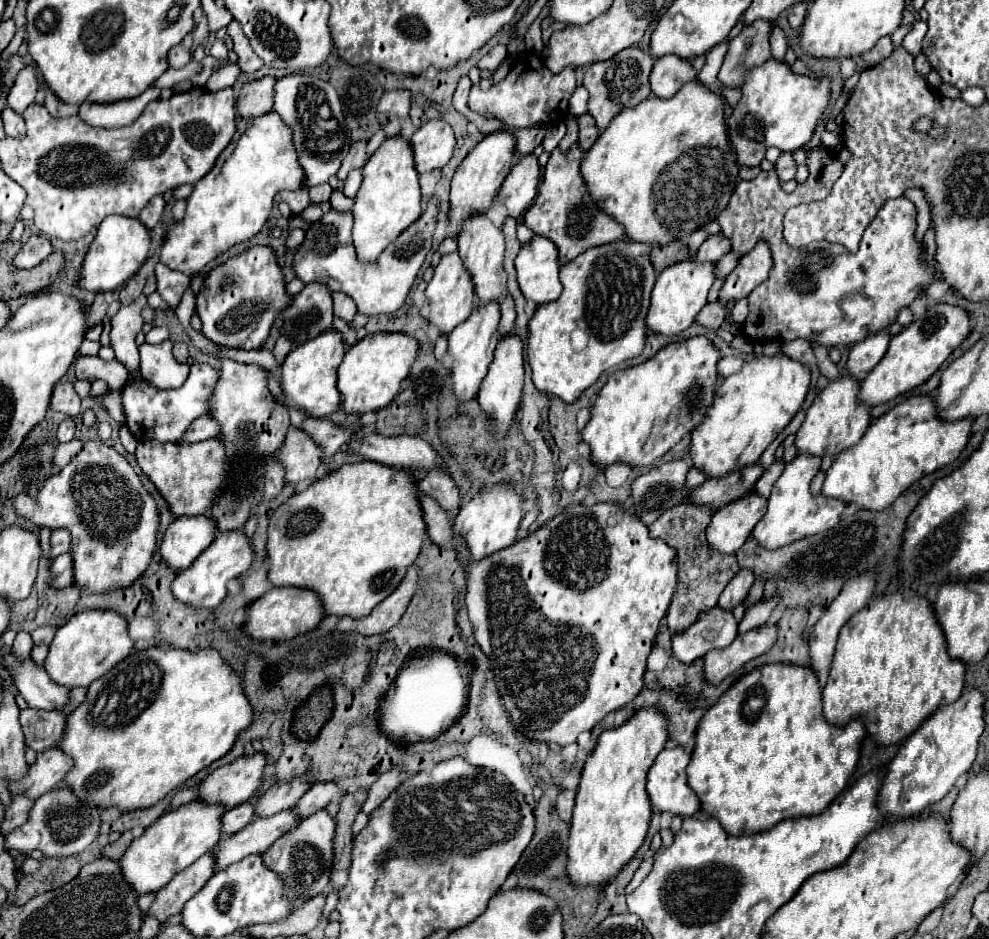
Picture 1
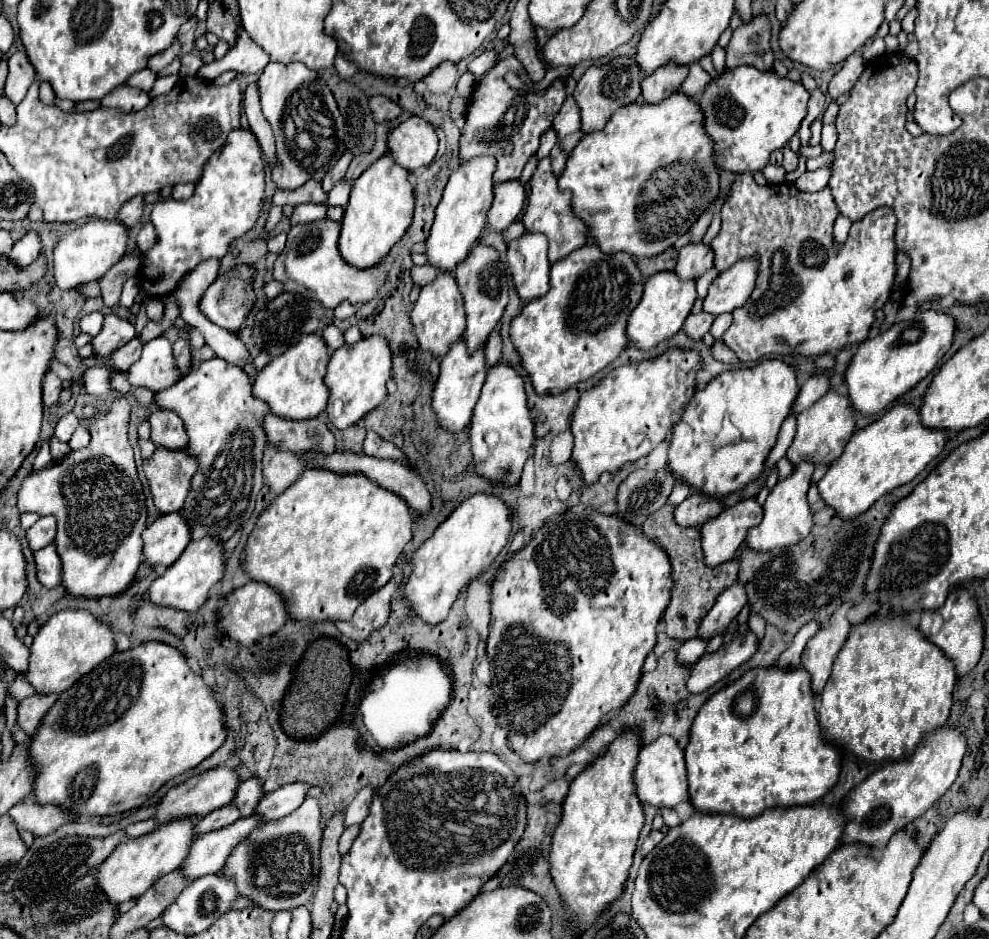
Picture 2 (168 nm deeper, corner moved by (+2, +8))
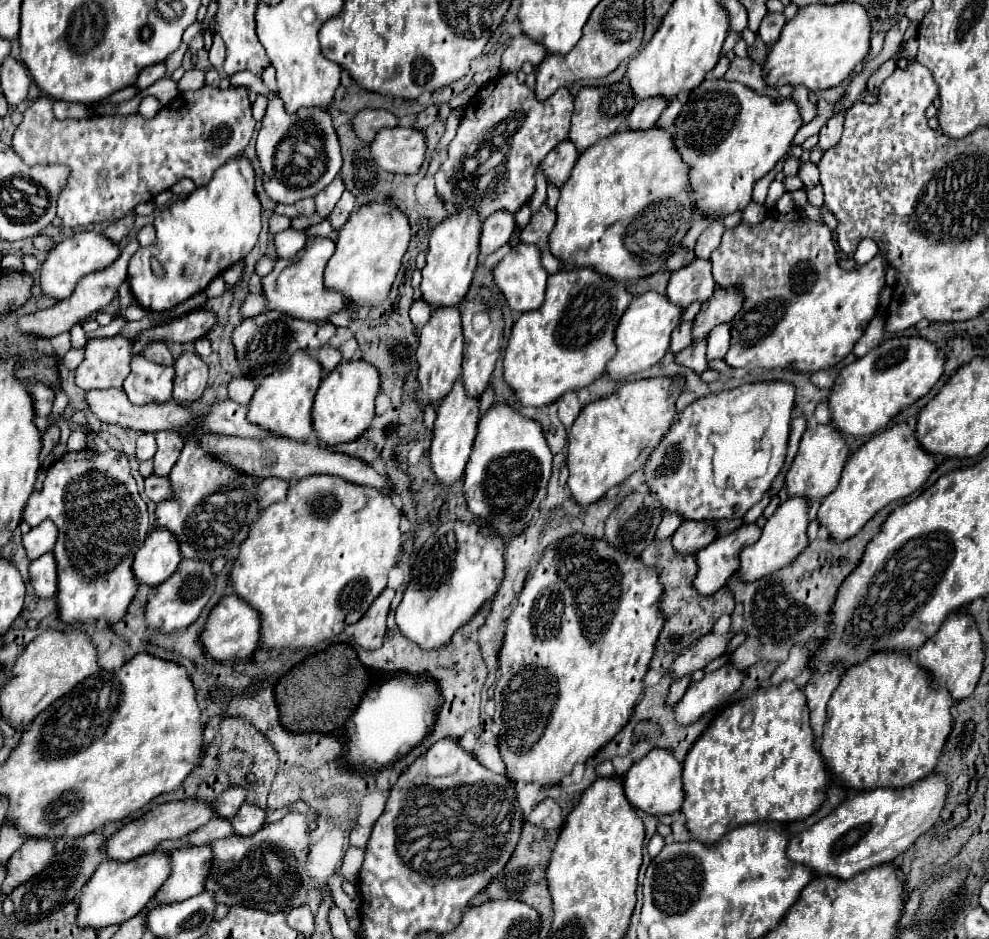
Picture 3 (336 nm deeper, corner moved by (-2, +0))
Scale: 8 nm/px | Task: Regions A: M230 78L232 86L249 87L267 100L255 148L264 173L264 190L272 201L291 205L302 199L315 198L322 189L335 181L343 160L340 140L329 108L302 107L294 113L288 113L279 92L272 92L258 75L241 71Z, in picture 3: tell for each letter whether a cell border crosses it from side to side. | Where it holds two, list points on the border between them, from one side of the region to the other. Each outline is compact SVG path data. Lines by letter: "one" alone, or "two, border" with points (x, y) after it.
A: one

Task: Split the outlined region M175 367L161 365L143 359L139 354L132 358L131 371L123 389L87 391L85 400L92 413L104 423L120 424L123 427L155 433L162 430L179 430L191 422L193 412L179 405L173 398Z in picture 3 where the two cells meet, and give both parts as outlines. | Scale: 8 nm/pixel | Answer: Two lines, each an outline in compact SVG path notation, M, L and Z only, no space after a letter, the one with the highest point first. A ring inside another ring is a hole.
M139 354L132 358L131 371L123 384L128 401L134 405L166 403L173 398L175 367L143 359Z
M105 389L87 391L85 395L87 405L92 413L104 423L120 424L123 427L143 432L155 433L162 430L179 430L191 422L193 412L179 405L179 402L168 400L166 403L148 403L148 405L134 405L128 401L123 389Z

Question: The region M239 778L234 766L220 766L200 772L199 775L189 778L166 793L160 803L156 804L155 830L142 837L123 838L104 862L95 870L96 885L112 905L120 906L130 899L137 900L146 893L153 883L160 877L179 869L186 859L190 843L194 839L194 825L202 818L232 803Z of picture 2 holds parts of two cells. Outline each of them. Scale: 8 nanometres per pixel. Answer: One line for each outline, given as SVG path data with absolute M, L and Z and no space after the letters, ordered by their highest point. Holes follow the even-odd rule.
M220 766L215 769L209 769L206 772L200 772L199 775L189 778L171 789L166 793L160 803L156 804L156 816L154 820L157 826L165 825L174 819L182 819L184 817L205 817L209 813L213 813L216 809L221 809L232 803L236 789L238 789L239 778L234 766Z
M201 817L174 819L165 825L156 825L154 831L142 837L123 838L123 841L112 850L112 853L94 872L96 885L99 885L102 893L105 893L108 902L120 906L121 903L130 899L137 900L160 877L179 869L195 837L194 825L197 825L200 819Z

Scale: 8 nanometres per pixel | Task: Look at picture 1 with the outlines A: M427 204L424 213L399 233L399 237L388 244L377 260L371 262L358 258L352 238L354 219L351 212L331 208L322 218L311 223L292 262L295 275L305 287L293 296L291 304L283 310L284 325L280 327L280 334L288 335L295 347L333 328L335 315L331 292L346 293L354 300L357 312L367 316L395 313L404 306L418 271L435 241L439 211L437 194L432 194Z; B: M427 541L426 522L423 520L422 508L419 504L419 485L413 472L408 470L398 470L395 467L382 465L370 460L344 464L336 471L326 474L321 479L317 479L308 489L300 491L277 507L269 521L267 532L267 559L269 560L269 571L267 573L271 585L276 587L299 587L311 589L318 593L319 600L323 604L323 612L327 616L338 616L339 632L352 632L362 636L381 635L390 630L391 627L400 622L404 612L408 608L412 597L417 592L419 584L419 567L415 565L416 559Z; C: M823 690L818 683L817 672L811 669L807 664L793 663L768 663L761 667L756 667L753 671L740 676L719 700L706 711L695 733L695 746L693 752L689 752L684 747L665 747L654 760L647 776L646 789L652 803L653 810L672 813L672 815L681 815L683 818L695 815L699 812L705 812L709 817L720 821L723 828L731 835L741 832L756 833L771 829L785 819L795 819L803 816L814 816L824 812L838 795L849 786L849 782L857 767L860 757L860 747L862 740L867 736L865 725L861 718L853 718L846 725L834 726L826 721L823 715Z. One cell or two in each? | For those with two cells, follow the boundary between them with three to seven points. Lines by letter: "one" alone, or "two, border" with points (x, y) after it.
A: two, border (305, 284), (315, 280), (323, 283), (330, 292)
B: two, border (414, 564), (406, 570), (388, 596), (367, 614), (359, 619), (349, 615), (339, 618)
C: two, border (691, 752), (685, 773), (687, 784), (699, 800), (701, 811)

